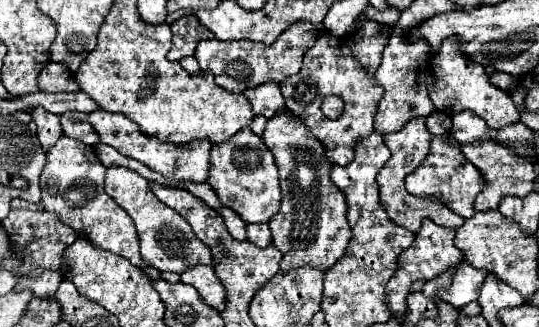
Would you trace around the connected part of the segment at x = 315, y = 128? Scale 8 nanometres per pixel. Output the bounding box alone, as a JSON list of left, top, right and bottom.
[279,32,383,166]

